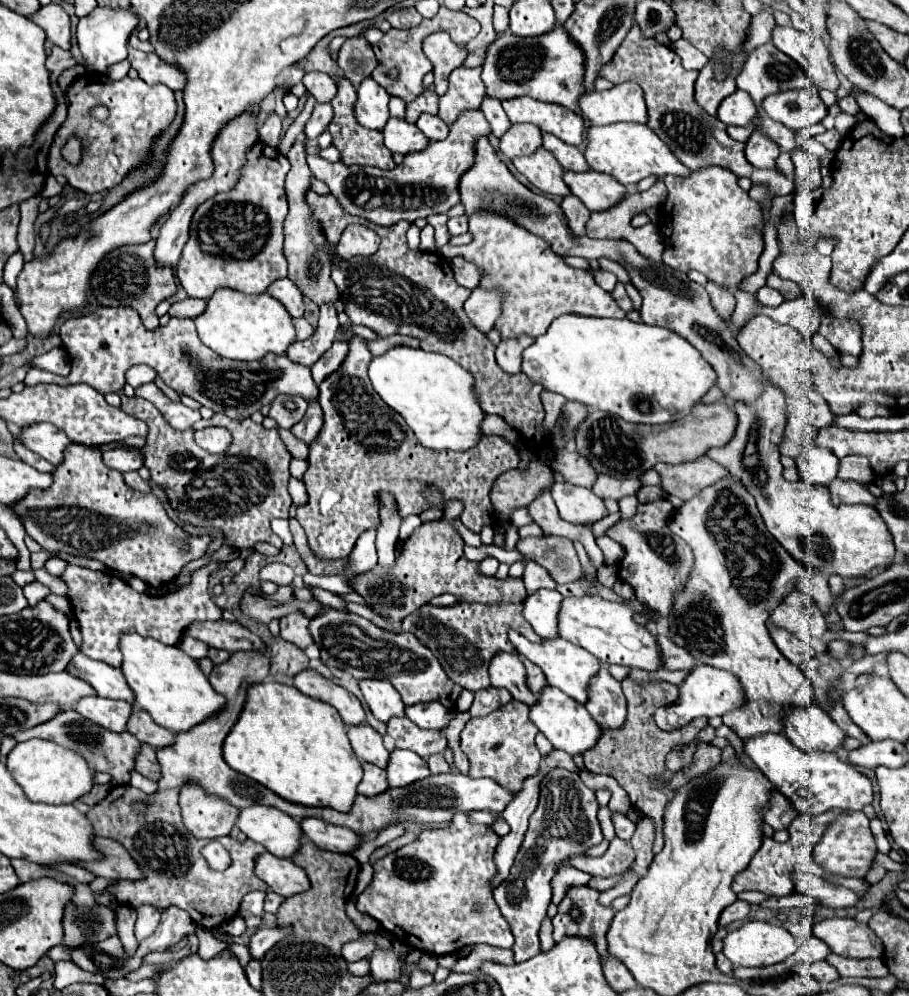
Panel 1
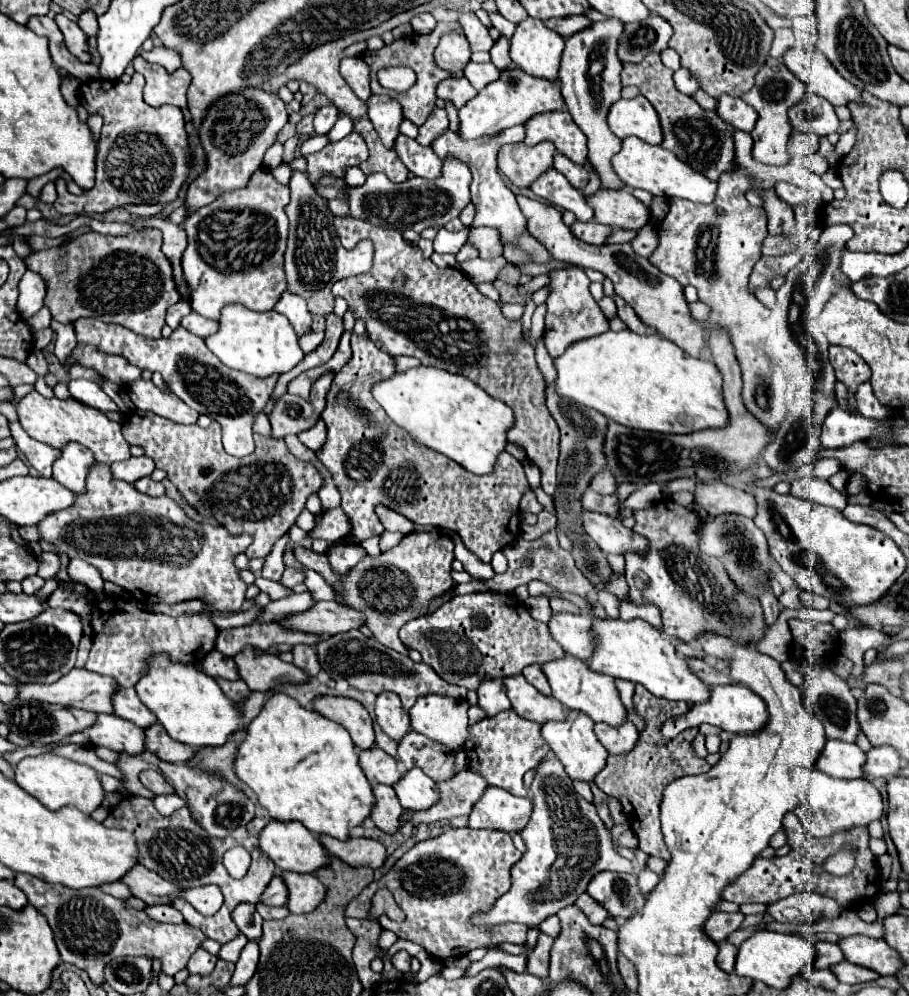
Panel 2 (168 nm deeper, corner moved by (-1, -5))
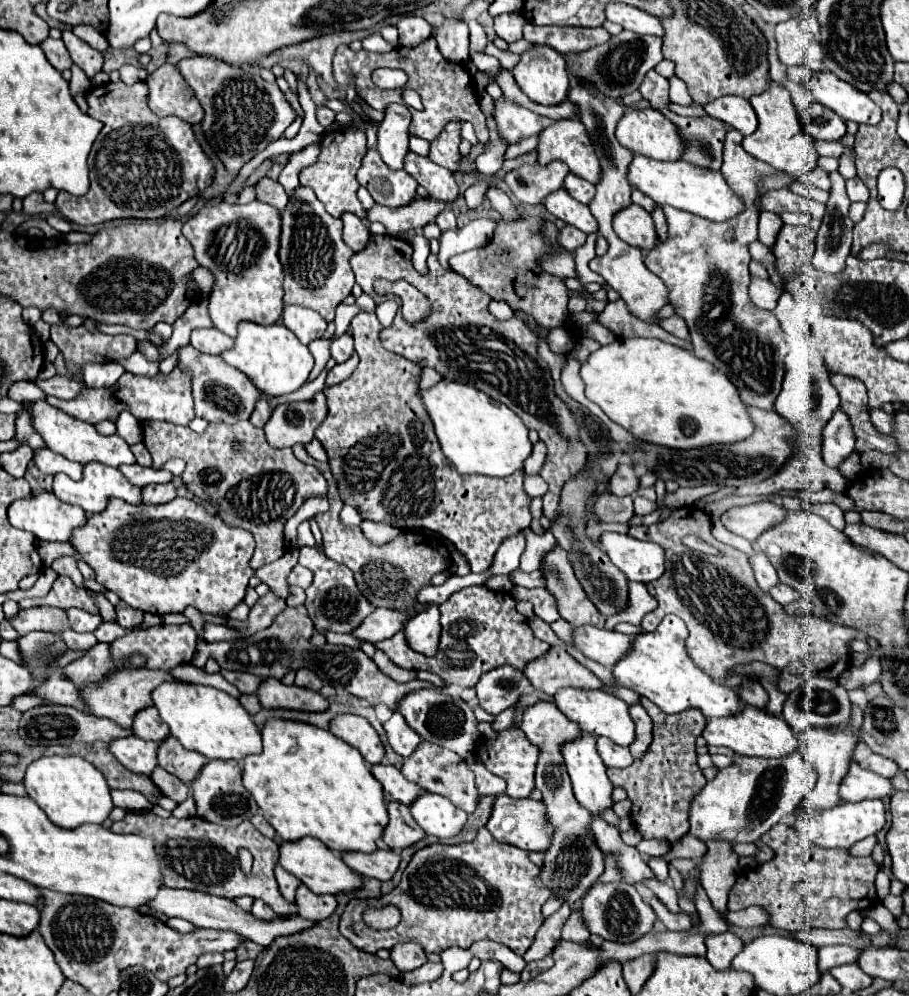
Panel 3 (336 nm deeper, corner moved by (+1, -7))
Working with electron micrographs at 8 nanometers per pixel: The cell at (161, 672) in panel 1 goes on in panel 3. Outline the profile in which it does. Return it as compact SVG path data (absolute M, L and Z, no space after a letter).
M166 681L152 691L152 701L160 713L160 719L170 727L170 735L174 735L184 749L198 751L208 759L238 761L250 753L262 751L260 731L252 723L246 709L238 699L222 693L220 689L182 681Z

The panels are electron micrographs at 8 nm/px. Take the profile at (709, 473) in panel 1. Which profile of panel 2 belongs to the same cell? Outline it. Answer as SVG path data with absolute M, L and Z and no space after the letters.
M724 481L698 485L694 491L694 503L708 515L756 517L756 499L750 493L726 485Z

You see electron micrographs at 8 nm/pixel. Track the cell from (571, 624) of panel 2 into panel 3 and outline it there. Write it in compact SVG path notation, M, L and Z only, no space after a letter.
M592 625L574 627L572 637L574 637L574 647L578 651L582 651L588 659L606 667L612 667L630 649L628 635L622 635L618 631L598 629Z

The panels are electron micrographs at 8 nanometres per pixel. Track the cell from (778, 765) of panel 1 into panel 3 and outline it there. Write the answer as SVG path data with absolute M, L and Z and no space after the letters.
M870 799L870 801L838 801L834 809L824 809L822 813L806 817L804 813L794 815L794 831L798 833L800 839L806 839L818 847L852 847L856 841L876 835L886 823L886 813L884 805L880 799Z

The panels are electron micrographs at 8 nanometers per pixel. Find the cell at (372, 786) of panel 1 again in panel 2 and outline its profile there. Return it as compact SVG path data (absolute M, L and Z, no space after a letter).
M376 785L374 795L376 795L376 807L372 809L374 825L384 833L396 833L402 827L400 817L404 813L404 809L402 809L394 789Z

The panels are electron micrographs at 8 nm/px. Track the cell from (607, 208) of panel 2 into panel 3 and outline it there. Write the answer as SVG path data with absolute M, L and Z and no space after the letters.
M634 203L628 205L626 209L620 209L614 215L612 227L622 241L634 247L640 247L644 253L648 253L656 245L658 237L656 237L656 229L654 229L650 213L646 213L646 209Z

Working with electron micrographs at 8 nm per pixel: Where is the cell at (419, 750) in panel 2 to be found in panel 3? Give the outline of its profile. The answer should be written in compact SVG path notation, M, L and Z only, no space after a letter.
M420 741L418 749L414 749L414 753L404 759L404 765L400 771L408 781L414 781L416 785L420 785L426 791L448 797L454 805L458 805L466 813L472 813L480 799L476 793L476 787L474 787L474 773L466 767L462 757L458 757L456 753L452 753L448 749L442 749L440 745Z

